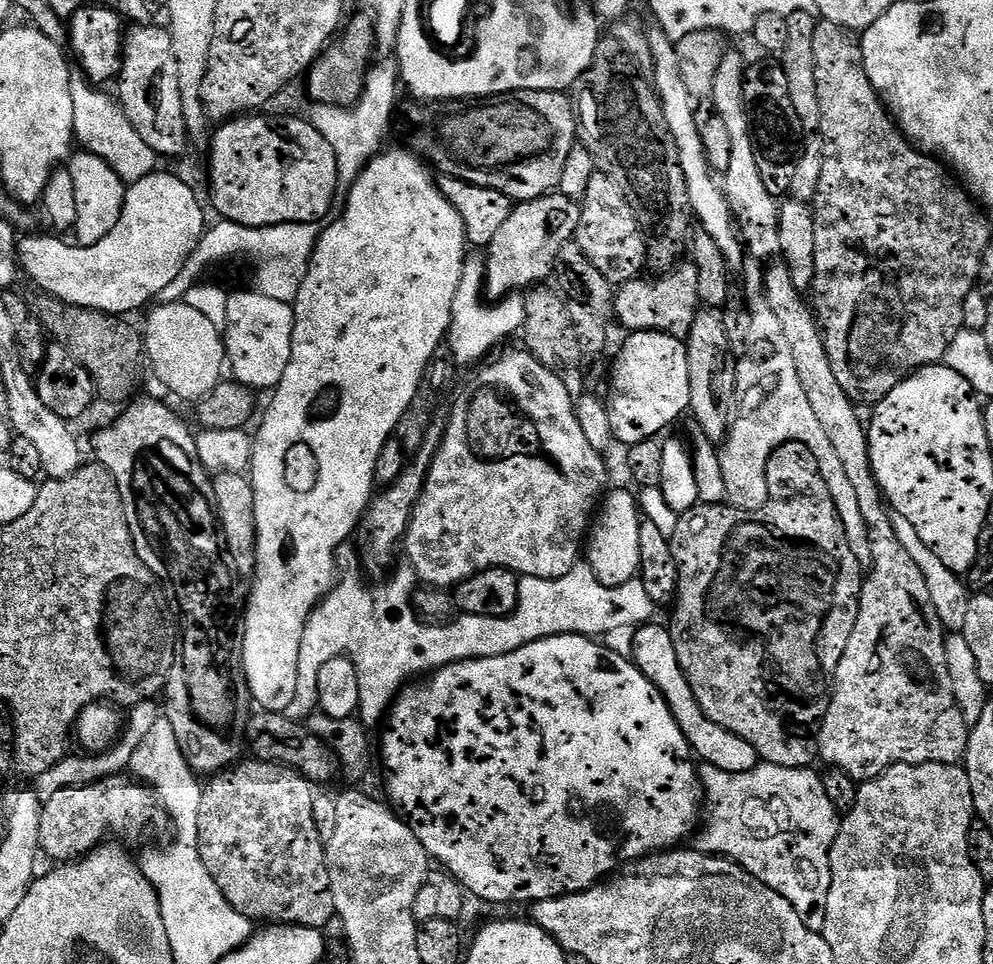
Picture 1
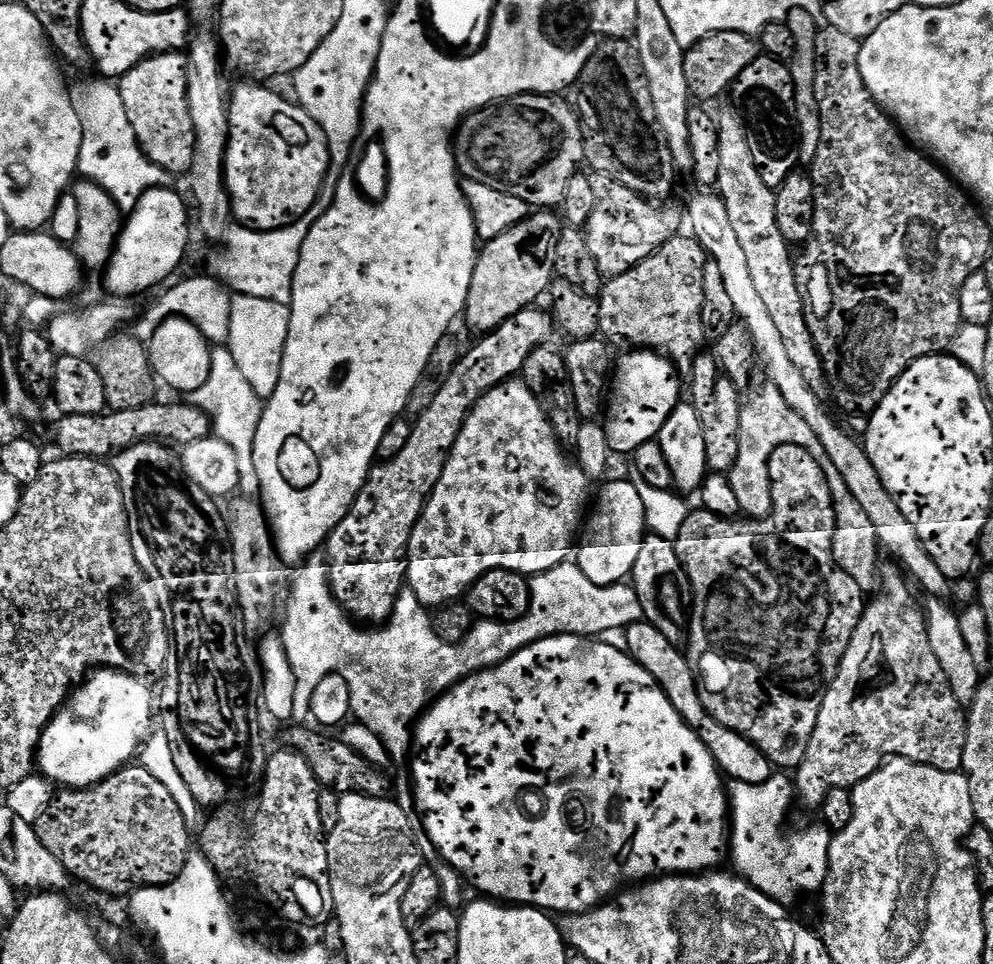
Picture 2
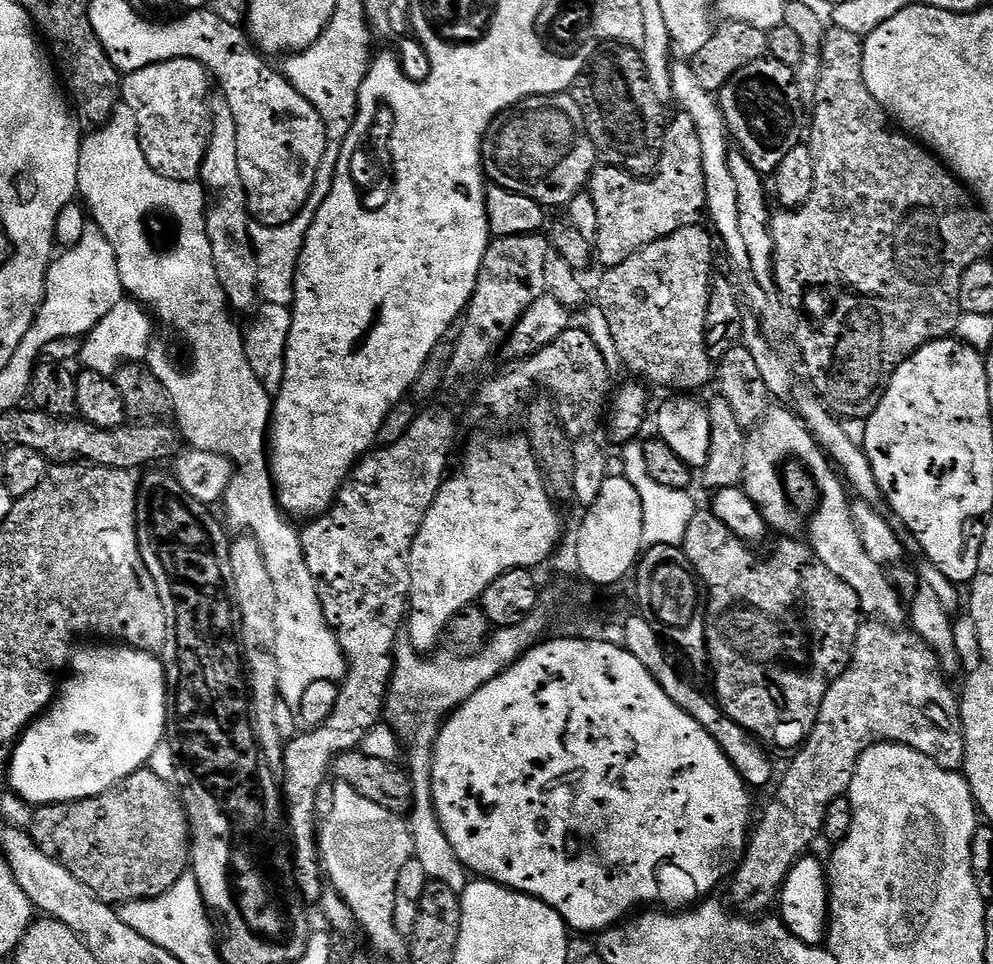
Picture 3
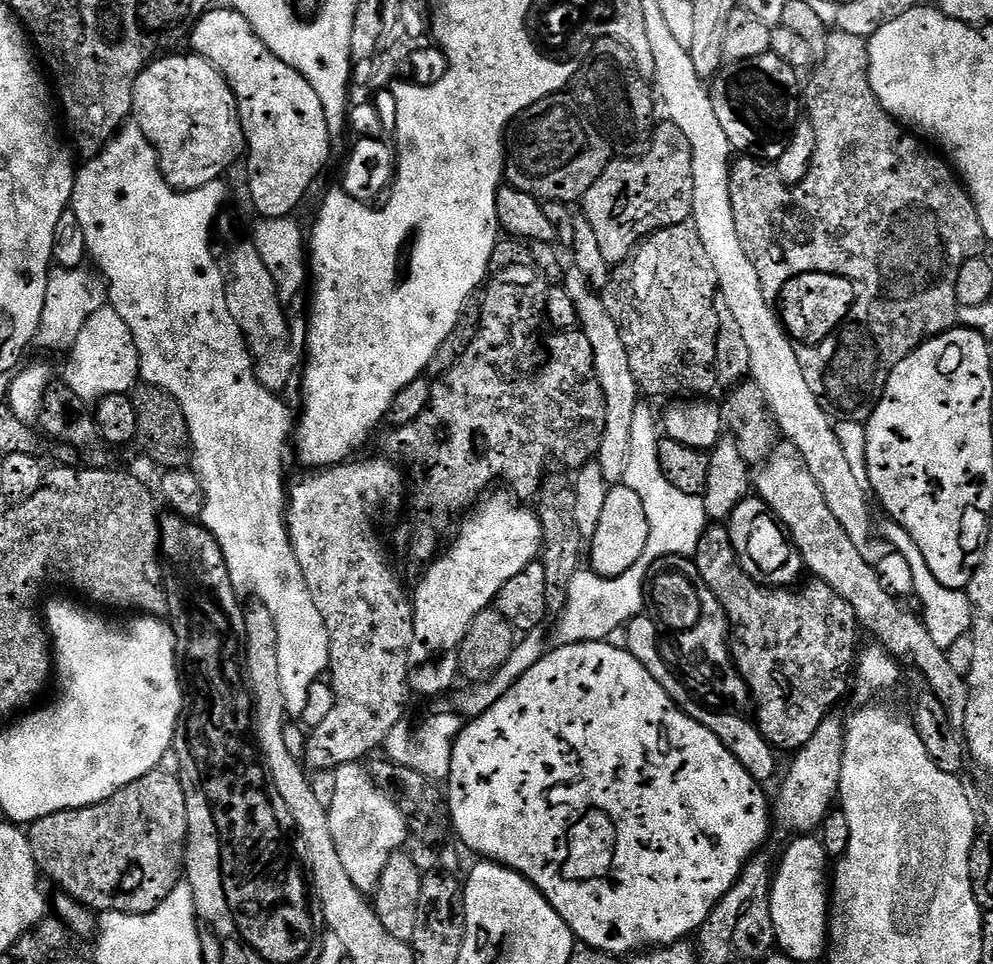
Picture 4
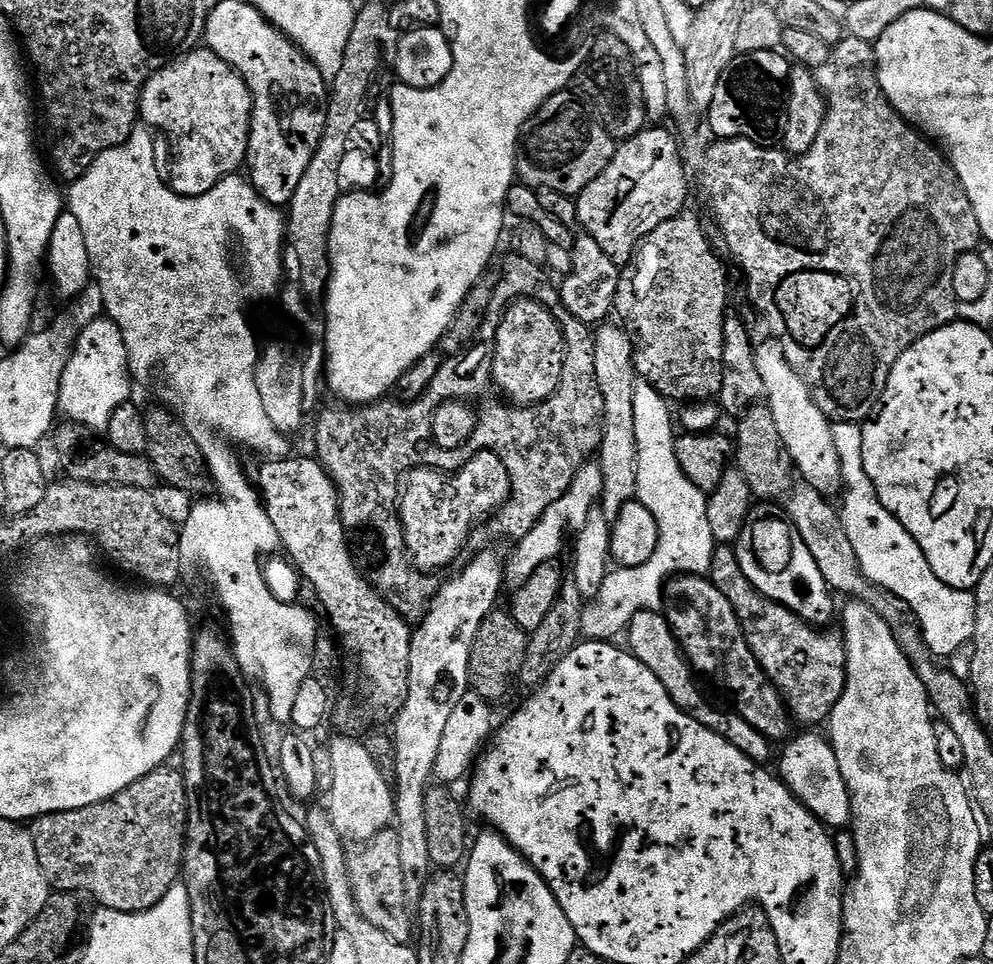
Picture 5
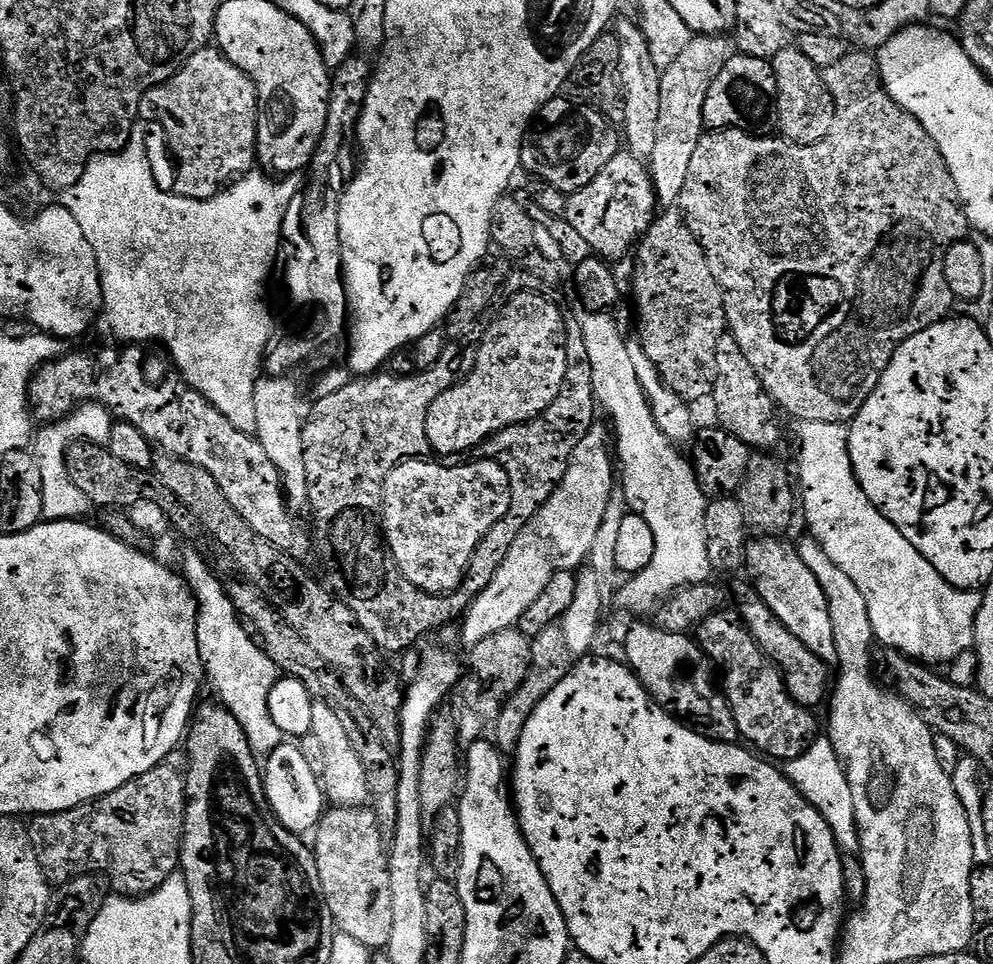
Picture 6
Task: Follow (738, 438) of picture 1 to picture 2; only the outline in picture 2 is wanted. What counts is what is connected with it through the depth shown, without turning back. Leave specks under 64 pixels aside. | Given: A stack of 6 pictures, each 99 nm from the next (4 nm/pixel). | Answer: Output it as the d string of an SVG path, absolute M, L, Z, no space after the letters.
M771 382L763 383L753 383L743 397L740 406L742 422L740 423L738 462L734 462L734 466L726 474L735 496L738 497L741 513L754 520L761 520L771 514L772 479L768 473L768 463L770 454L774 454L778 446L797 444L810 450L810 454L818 458L818 466L822 466L826 474L826 482L830 486L830 494L834 502L836 529L832 552L836 556L836 561L854 578L854 582L858 582L858 586L864 593L875 593L882 584L882 571L880 572L882 549L880 540L874 534L874 526L870 522L870 517L862 511L862 506L858 506L854 494L850 494L850 486L842 482L842 474L838 474L838 466L830 462L814 430L810 430L810 426L806 426L804 419L788 405L786 398L782 398L782 390L778 390L778 386L774 386Z

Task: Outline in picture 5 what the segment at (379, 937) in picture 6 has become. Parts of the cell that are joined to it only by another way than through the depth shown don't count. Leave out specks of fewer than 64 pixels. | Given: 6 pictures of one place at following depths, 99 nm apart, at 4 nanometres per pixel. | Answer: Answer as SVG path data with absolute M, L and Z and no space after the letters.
M395 827L383 828L373 840L361 843L356 853L347 857L348 881L352 897L366 922L390 934L394 942L408 944L414 934L414 916L408 913L410 901L406 898L406 882L402 878L402 862L398 855L398 834Z

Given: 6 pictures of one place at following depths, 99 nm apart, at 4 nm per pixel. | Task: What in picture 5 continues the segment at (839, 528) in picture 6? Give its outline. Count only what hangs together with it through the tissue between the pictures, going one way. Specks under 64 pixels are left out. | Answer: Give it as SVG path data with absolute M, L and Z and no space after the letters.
M832 424L832 438L840 459L842 492L844 488L844 505L839 505L838 513L846 532L846 538L850 540L850 546L854 548L860 572L868 579L868 583L887 592L890 596L897 596L900 603L905 605L907 611L914 617L915 623L924 636L924 645L928 651L932 653L933 657L946 658L950 654L954 654L954 650L958 650L958 646L969 643L973 639L976 626L975 595L971 591L963 592L946 586L946 582L938 579L934 570L930 570L930 562L926 562L926 554L922 554L918 542L914 542L914 538L905 530L902 522L898 522L898 518L894 514L890 514L890 510L886 510L886 506L882 506L882 502L866 474L866 466L862 466L860 429L860 424Z

